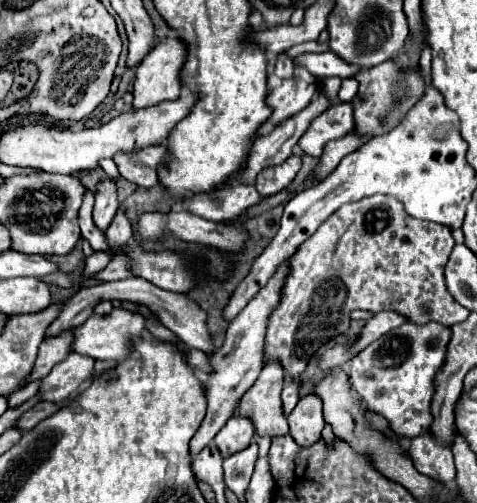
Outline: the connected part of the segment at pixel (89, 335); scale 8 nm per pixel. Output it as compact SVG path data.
M114 309L108 315L96 315L92 313L80 327L74 329L74 341L72 341L72 351L92 357L92 359L100 359L100 361L110 361L110 363L118 363L124 357L128 357L130 353L130 339L132 337L140 337L144 333L144 317L140 313L134 311L126 311L126 309Z

